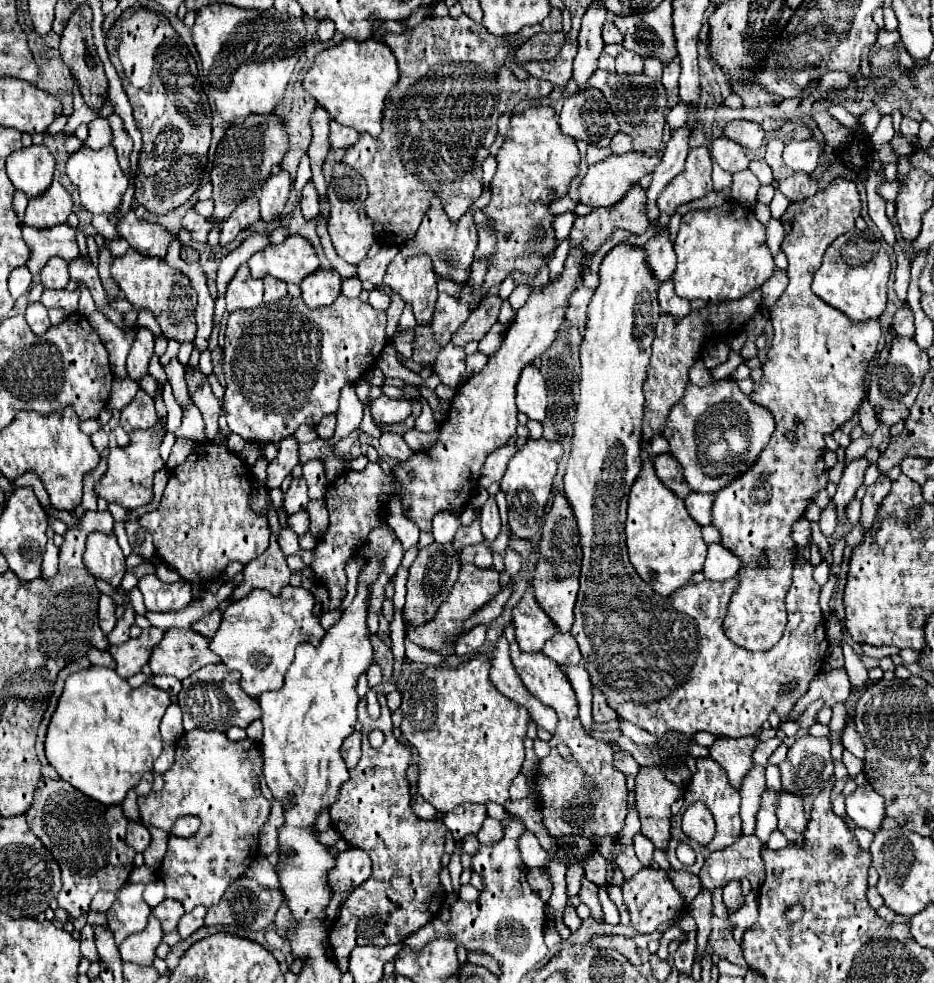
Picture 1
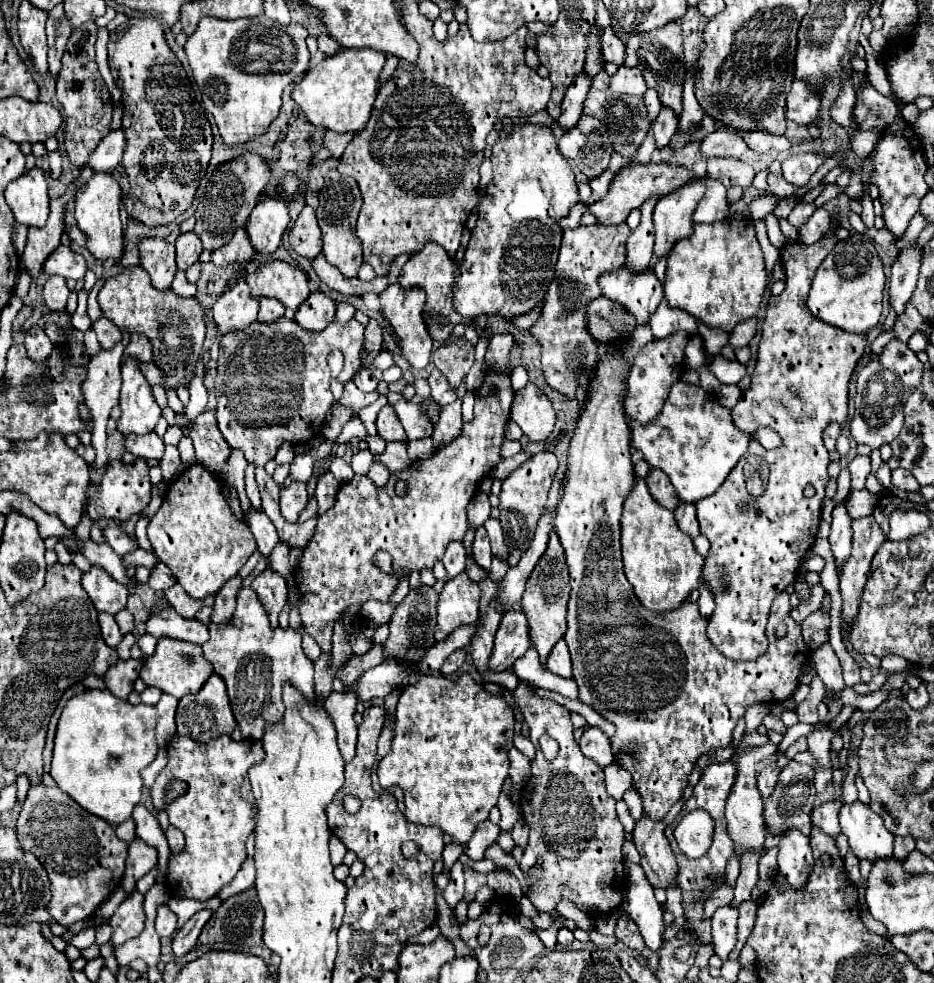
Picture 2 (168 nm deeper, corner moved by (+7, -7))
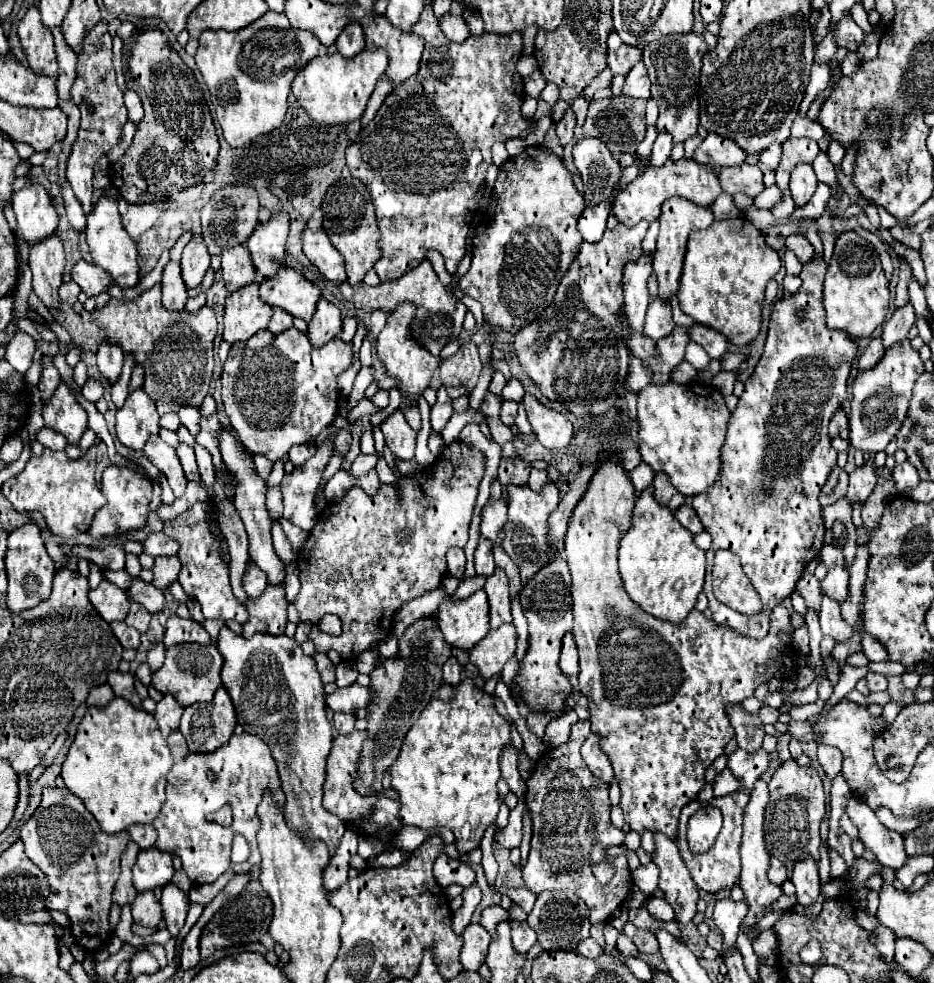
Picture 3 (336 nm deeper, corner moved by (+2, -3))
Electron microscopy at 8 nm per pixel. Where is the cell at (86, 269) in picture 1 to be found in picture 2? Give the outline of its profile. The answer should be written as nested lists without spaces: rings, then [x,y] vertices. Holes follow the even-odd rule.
[[[106,317],[92,321],[92,329],[96,331],[102,349],[110,349],[120,341],[120,329],[114,327],[114,323],[110,323],[110,319],[106,319]]]

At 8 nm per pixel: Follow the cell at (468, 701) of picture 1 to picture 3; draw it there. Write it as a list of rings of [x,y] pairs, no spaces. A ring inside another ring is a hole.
[[[471,679],[461,681],[457,687],[441,685],[435,691],[431,703],[423,709],[415,725],[405,735],[401,753],[391,765],[391,785],[399,793],[399,815],[397,819],[403,825],[415,825],[421,829],[431,829],[435,825],[449,827],[455,833],[455,847],[461,855],[477,849],[481,845],[485,829],[497,819],[499,811],[499,793],[497,779],[499,773],[499,753],[503,745],[511,741],[509,723],[495,711],[493,695],[479,691]]]

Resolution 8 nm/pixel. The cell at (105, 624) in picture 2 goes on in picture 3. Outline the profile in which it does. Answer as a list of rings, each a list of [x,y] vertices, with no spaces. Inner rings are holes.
[[[123,621],[121,623],[111,623],[111,629],[113,629],[113,633],[115,633],[115,637],[117,637],[117,641],[125,647],[125,649],[137,649],[139,647],[139,643],[141,643],[141,635],[139,635],[139,631],[137,629],[133,629],[133,627],[127,627]]]

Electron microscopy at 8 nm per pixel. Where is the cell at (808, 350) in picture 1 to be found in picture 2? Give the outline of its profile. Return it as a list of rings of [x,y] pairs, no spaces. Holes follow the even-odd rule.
[[[832,213],[830,229],[820,241],[812,245],[786,241],[780,249],[786,287],[778,297],[770,297],[768,301],[752,385],[732,409],[732,419],[742,431],[756,433],[760,427],[770,427],[784,441],[782,447],[772,451],[764,449],[756,439],[748,447],[748,455],[766,459],[770,467],[768,487],[756,503],[760,515],[756,515],[754,499],[744,487],[742,467],[746,457],[714,495],[696,503],[700,531],[710,541],[702,579],[710,585],[716,601],[716,609],[708,621],[708,639],[724,657],[734,661],[754,661],[766,653],[770,605],[794,581],[802,557],[816,539],[824,487],[828,483],[826,467],[830,463],[822,443],[822,431],[830,423],[844,425],[848,421],[848,383],[866,351],[866,335],[854,335],[828,325],[816,319],[806,307],[812,277],[838,243],[836,227],[838,215]],[[808,483],[816,489],[816,495],[810,499],[802,493]],[[740,503],[746,503],[746,507],[740,509]]]

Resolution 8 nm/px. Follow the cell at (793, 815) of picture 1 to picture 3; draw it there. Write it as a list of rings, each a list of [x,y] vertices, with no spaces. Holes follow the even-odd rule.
[[[803,859],[803,863],[795,863],[793,885],[797,889],[797,901],[803,907],[813,905],[821,893],[817,863],[811,863],[811,859]]]

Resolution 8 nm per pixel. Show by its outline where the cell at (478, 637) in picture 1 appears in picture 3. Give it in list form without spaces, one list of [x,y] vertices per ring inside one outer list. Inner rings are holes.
[[[449,657],[449,661],[447,661],[445,667],[443,667],[443,681],[445,681],[447,685],[451,685],[451,687],[457,687],[457,683],[461,681],[459,673],[461,673],[461,665],[457,663],[455,657]]]

